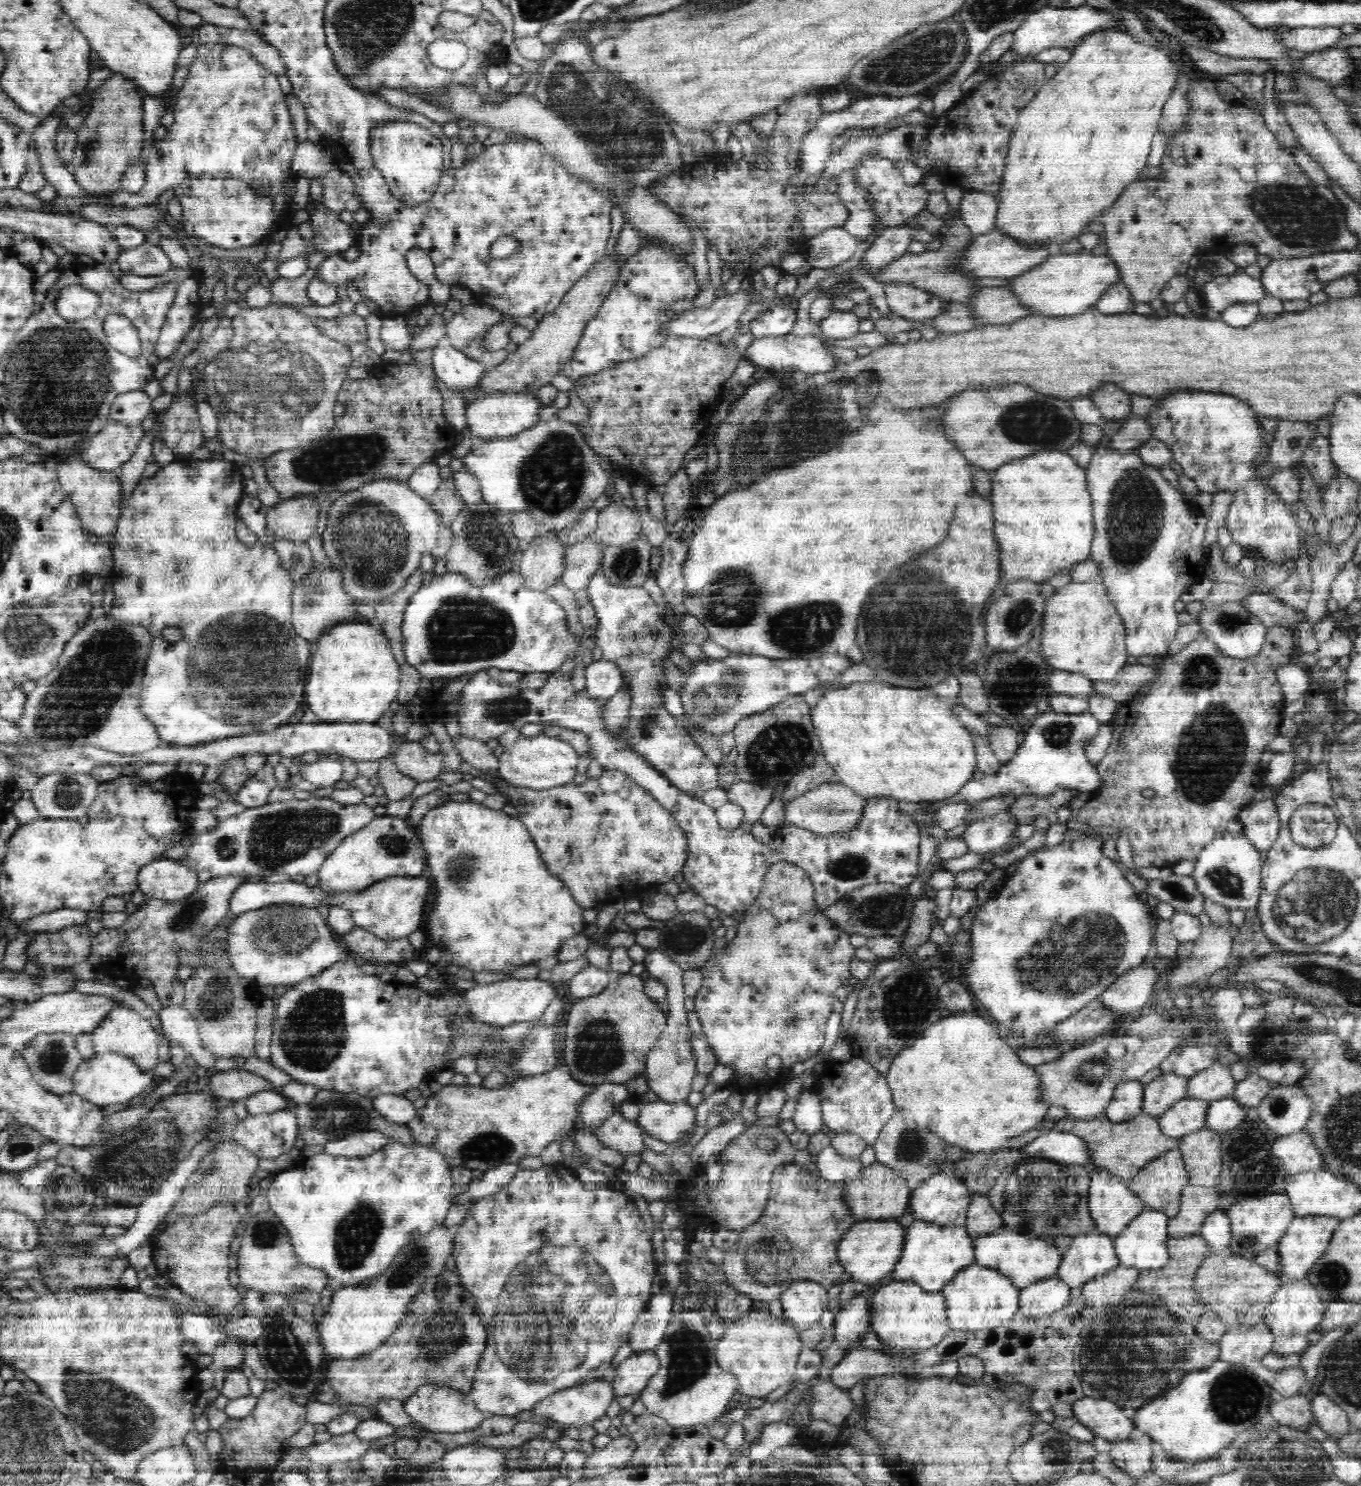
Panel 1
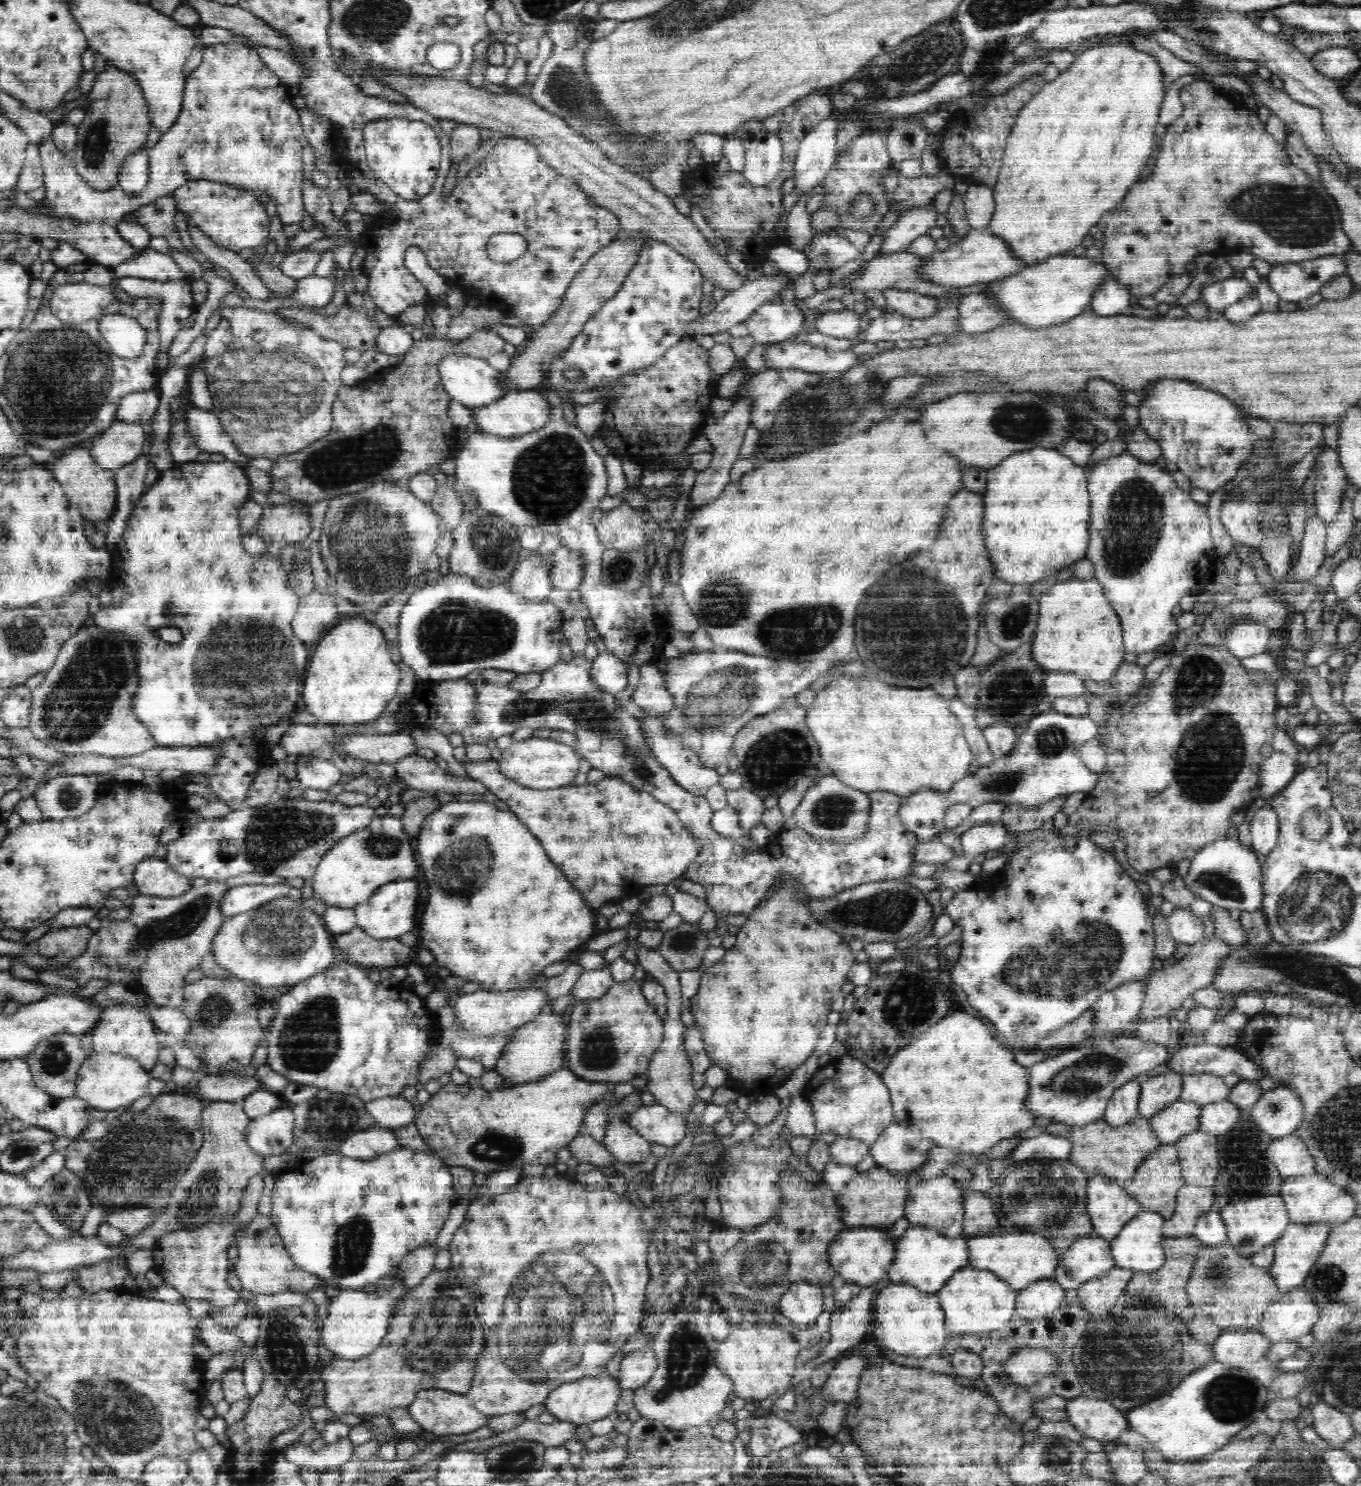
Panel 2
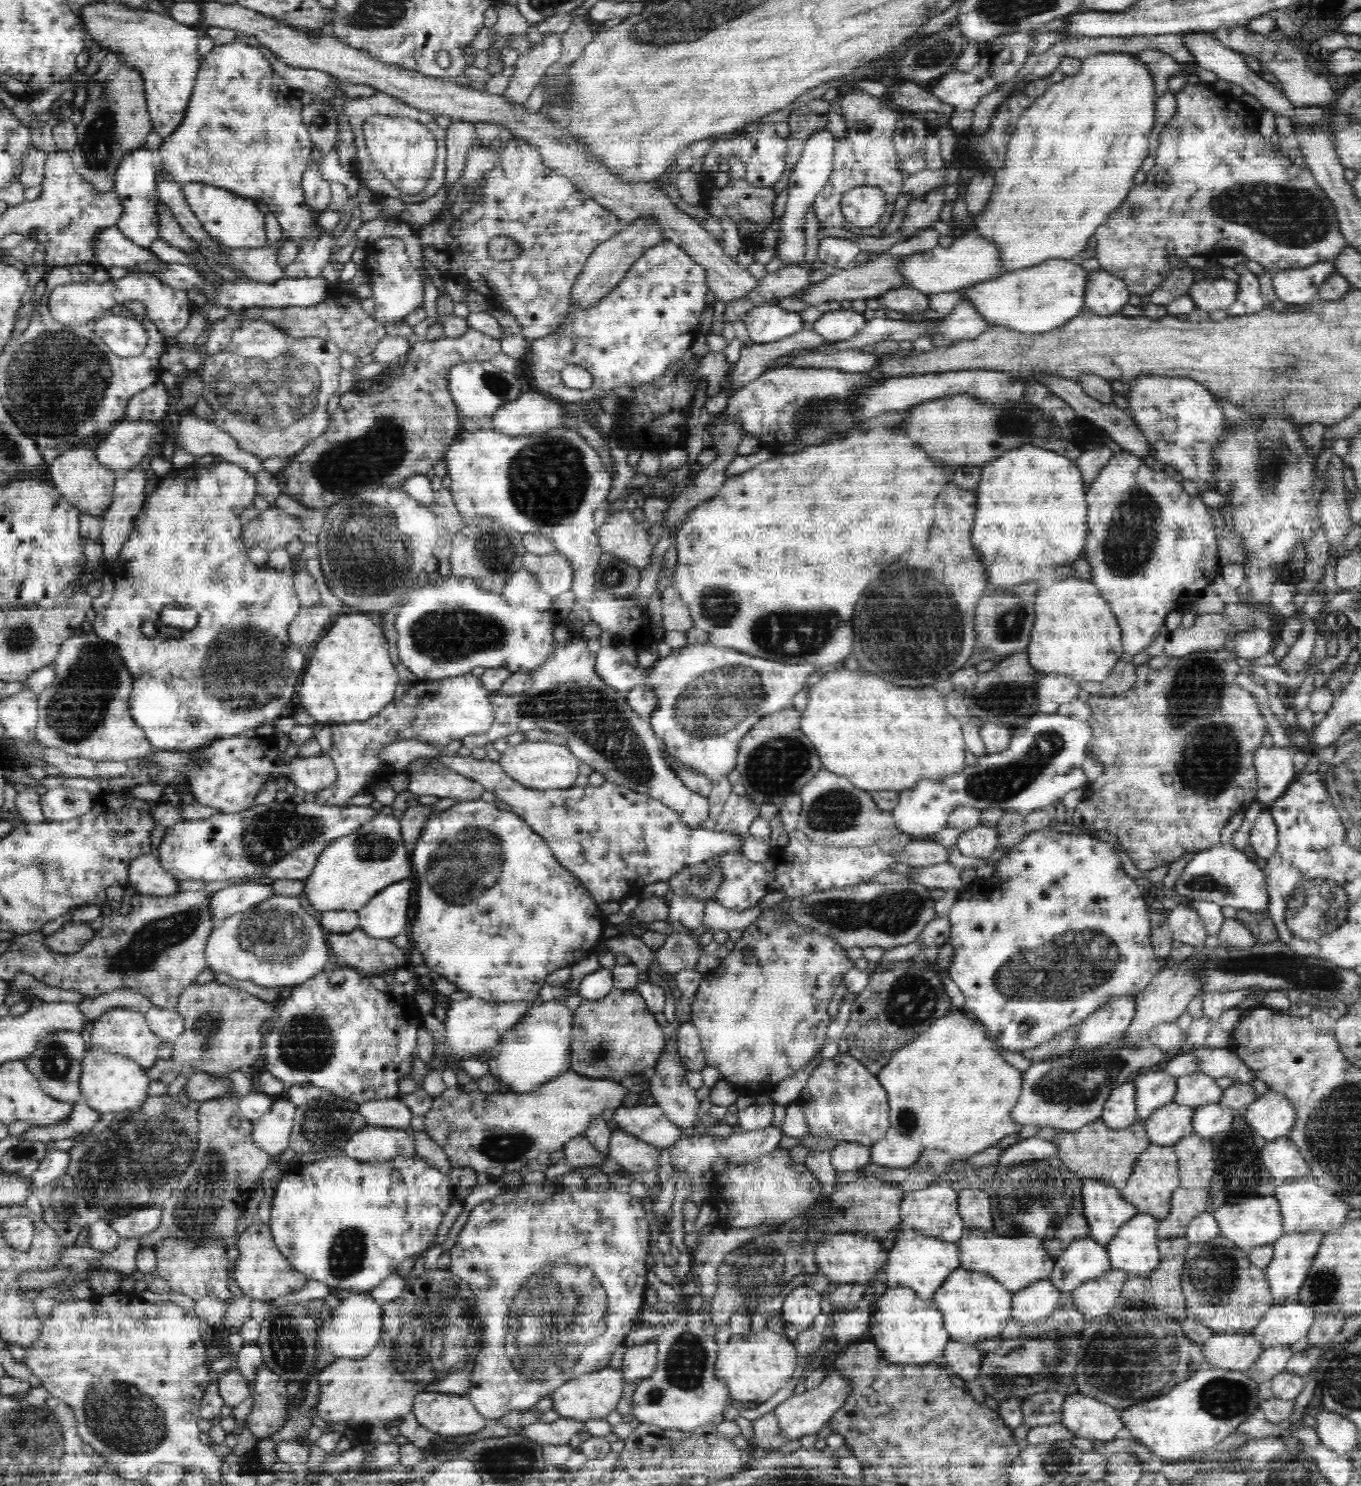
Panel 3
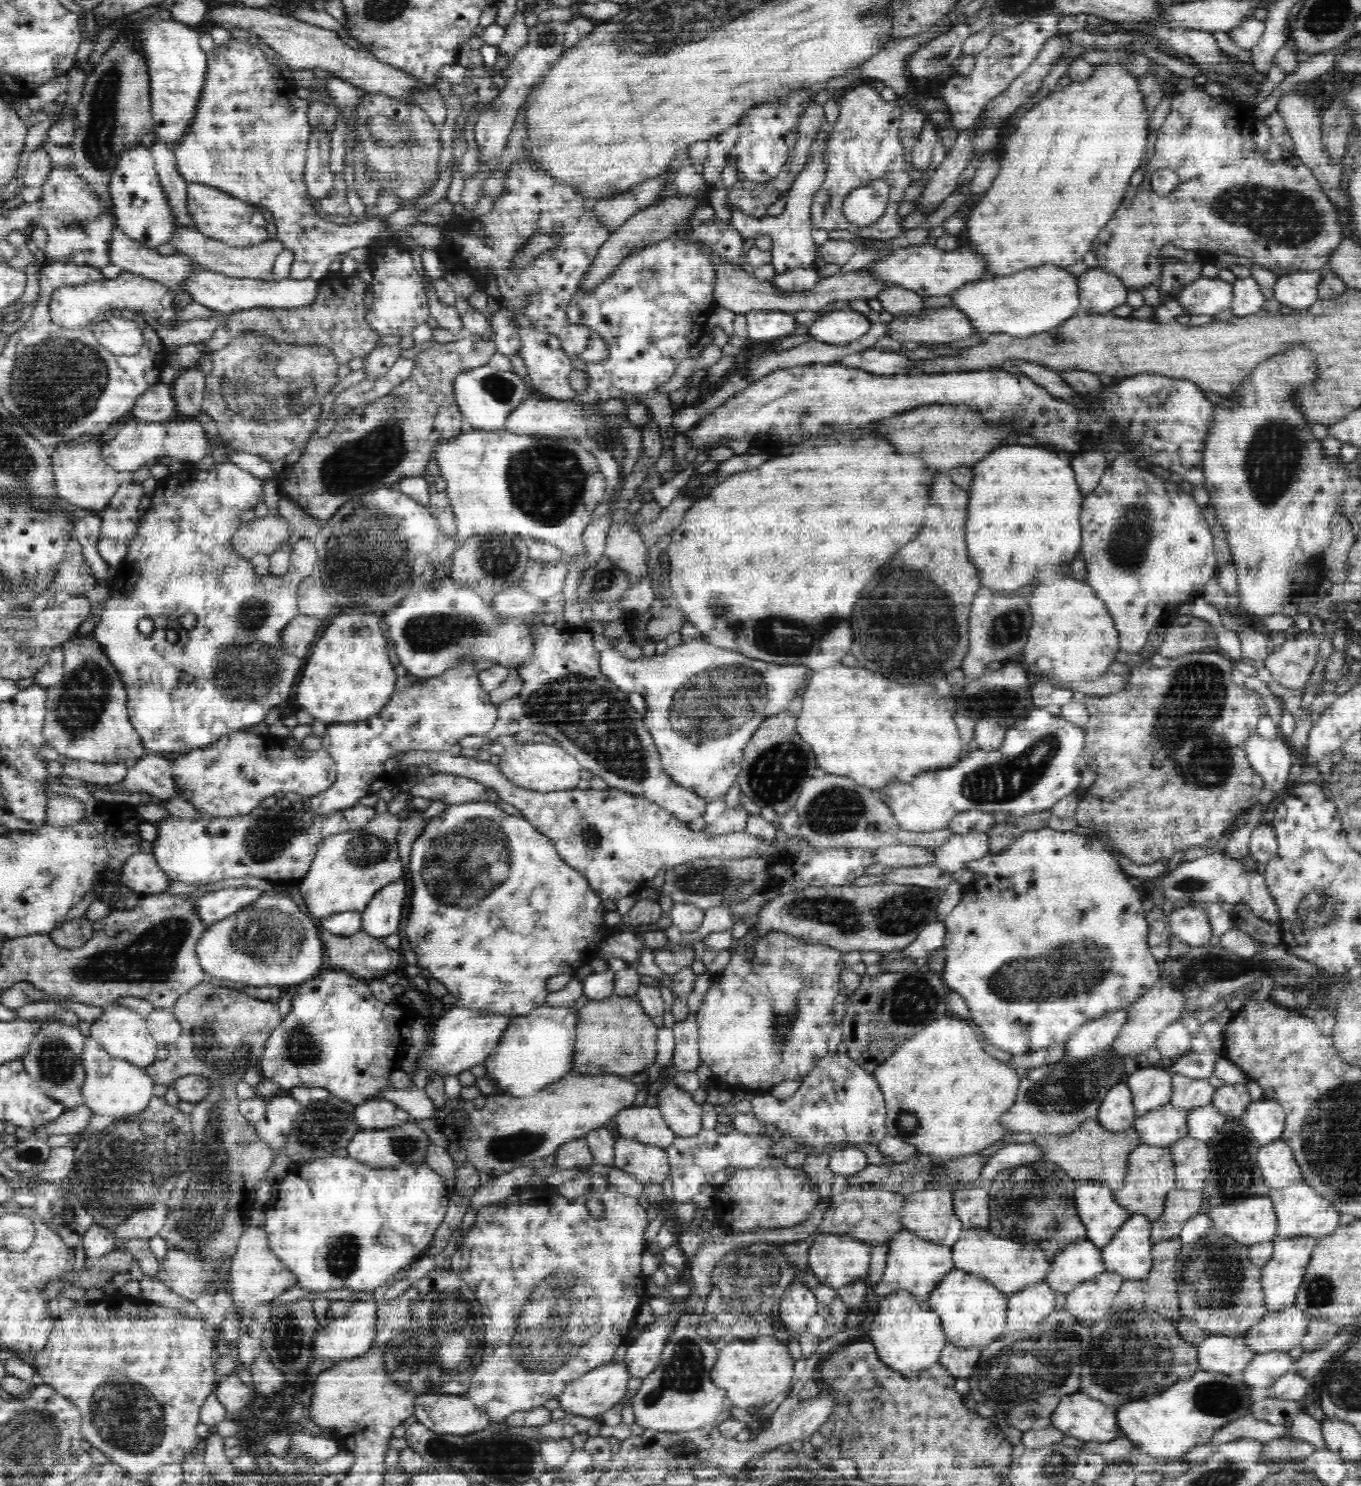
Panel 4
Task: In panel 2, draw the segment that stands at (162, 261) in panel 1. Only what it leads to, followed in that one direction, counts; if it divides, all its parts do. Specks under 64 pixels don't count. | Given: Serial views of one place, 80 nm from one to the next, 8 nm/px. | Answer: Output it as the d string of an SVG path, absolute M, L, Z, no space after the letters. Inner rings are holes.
M146 246L139 250L139 256L128 260L112 269L113 274L121 279L126 276L136 278L145 278L159 280L160 282L168 282L170 280L182 280L188 276L186 272L179 268L173 258L168 254L161 254L156 250L151 250Z

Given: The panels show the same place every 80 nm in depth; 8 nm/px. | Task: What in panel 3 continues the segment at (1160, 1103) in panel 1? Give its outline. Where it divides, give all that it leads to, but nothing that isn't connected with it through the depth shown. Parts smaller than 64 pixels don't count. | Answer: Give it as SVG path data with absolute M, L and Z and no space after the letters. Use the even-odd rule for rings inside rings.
M1162 1066L1152 1072L1134 1078L1136 1084L1137 1119L1142 1122L1160 1108L1173 1103L1178 1090L1178 1078L1162 1070Z

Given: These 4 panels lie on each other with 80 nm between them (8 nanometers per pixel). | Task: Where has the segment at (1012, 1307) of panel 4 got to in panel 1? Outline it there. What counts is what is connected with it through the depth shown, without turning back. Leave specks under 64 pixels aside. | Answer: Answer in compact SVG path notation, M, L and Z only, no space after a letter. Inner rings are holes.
M1057 1276L1048 1277L1020 1289L1019 1313L1028 1318L1051 1315L1071 1300L1071 1288Z

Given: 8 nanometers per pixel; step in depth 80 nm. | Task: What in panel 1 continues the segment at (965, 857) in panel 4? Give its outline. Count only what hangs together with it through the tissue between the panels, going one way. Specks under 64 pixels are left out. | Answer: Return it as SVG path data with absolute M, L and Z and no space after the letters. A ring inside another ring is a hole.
M1006 811L970 822L962 837L970 852L993 854L1002 851L1011 842L1018 826L1013 814Z

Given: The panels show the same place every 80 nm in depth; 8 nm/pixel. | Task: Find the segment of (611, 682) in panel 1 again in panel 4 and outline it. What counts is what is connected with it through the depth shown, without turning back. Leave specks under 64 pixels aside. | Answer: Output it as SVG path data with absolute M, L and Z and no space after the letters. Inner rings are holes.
M705 638L668 648L665 654L654 658L641 657L628 660L616 649L599 652L599 669L608 676L621 691L641 694L646 701L647 714L644 725L655 738L655 744L663 761L663 768L674 781L690 788L707 802L726 796L740 774L740 760L744 746L768 717L787 710L798 689L805 682L806 666L782 666L766 664L764 660L752 660L732 649L710 644Z

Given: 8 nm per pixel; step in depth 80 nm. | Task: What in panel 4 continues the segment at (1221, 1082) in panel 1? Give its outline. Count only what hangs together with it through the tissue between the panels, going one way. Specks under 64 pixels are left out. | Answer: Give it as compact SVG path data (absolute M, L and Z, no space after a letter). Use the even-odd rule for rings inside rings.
M1173 1074L1172 1082L1174 1082L1173 1094L1169 1104L1188 1111L1210 1105L1217 1090L1214 1086L1210 1086L1206 1078L1191 1079L1180 1074Z

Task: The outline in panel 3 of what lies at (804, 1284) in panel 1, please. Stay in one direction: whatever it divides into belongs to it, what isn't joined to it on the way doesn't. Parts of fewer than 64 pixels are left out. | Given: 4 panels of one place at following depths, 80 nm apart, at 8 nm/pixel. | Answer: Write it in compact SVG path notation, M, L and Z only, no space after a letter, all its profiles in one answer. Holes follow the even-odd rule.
M807 1285L794 1287L784 1297L781 1315L785 1322L794 1324L799 1329L812 1326L814 1318L820 1314L822 1294Z

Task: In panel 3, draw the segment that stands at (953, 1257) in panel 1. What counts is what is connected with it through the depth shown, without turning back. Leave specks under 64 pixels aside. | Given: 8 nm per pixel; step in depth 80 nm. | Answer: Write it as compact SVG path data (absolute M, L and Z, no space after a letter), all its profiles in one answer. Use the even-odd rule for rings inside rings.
M904 1228L897 1234L895 1243L888 1253L888 1262L884 1265L884 1280L881 1290L908 1286L916 1291L919 1297L932 1300L934 1293L941 1287L947 1276L959 1266L959 1245L955 1241L944 1241L932 1236L924 1236L914 1229Z

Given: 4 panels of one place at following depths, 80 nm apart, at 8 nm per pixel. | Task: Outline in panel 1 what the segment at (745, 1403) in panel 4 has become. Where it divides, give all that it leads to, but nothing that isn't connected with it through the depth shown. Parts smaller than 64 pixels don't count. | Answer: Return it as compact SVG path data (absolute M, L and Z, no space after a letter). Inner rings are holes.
M749 1312L731 1321L726 1334L717 1341L716 1361L720 1368L735 1376L739 1397L762 1399L782 1384L795 1380L795 1368L802 1348L798 1330L791 1321L785 1317L783 1320L771 1316L761 1318Z

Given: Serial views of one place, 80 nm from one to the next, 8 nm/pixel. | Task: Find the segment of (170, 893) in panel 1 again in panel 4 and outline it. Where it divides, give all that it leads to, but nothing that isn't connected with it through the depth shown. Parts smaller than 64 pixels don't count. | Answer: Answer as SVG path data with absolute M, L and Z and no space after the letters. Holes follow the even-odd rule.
M136 853L132 855L122 868L124 884L121 889L127 892L135 892L140 895L158 895L164 893L170 886L168 874L157 864L155 856L150 853Z

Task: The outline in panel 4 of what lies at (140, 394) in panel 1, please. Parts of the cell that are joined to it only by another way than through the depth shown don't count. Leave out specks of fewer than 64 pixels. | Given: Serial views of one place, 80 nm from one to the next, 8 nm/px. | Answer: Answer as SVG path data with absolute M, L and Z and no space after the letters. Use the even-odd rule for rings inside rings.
M160 381L142 394L130 415L134 420L142 422L166 422L177 418L175 402L169 397L168 386L162 386Z

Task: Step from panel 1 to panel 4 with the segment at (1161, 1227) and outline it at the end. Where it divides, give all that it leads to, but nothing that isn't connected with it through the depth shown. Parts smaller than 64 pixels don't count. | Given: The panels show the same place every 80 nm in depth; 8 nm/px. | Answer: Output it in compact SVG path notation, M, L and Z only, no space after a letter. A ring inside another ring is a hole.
M1132 1213L1112 1240L1102 1247L1106 1271L1118 1272L1124 1279L1146 1278L1154 1262L1151 1253L1154 1244L1150 1241L1153 1224L1151 1218Z

